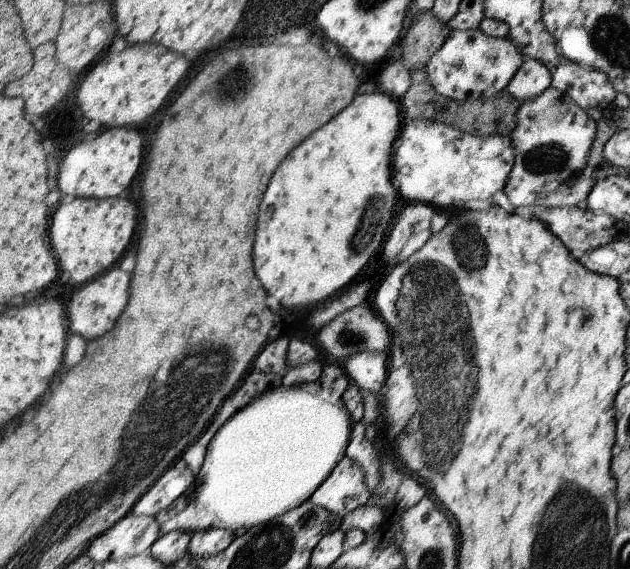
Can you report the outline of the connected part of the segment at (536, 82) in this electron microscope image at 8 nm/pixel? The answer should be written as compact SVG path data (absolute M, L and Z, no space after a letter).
M526 59L505 91L510 92L510 96L526 102L538 98L551 86L552 74L549 68L546 68L542 61Z

